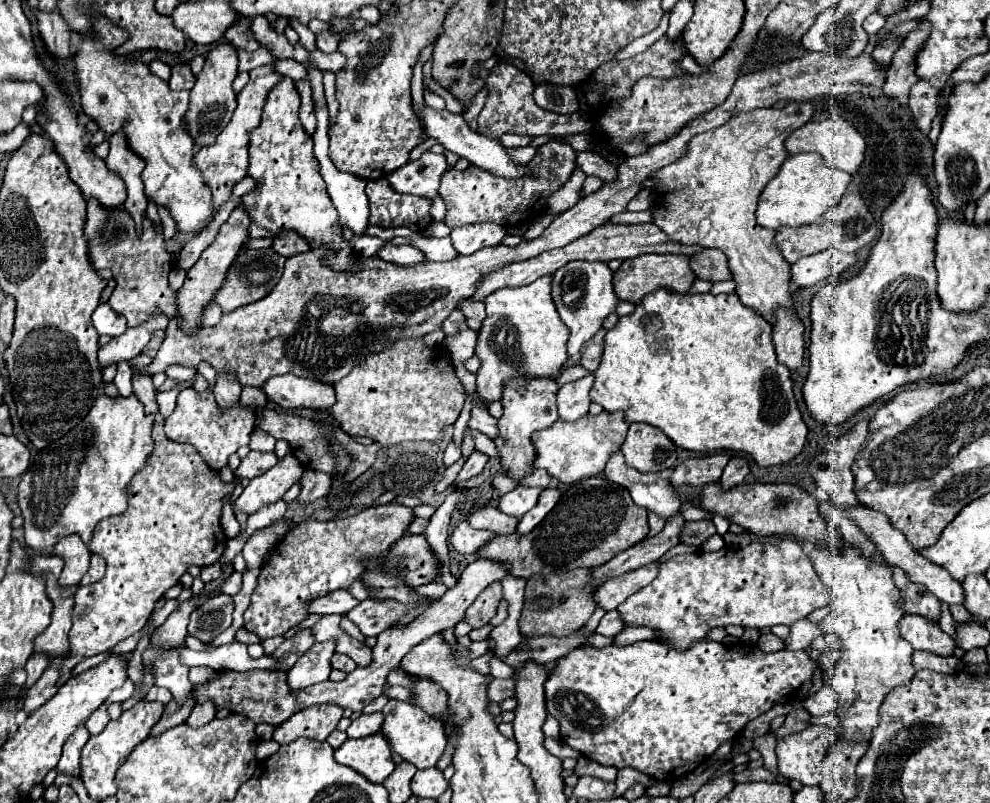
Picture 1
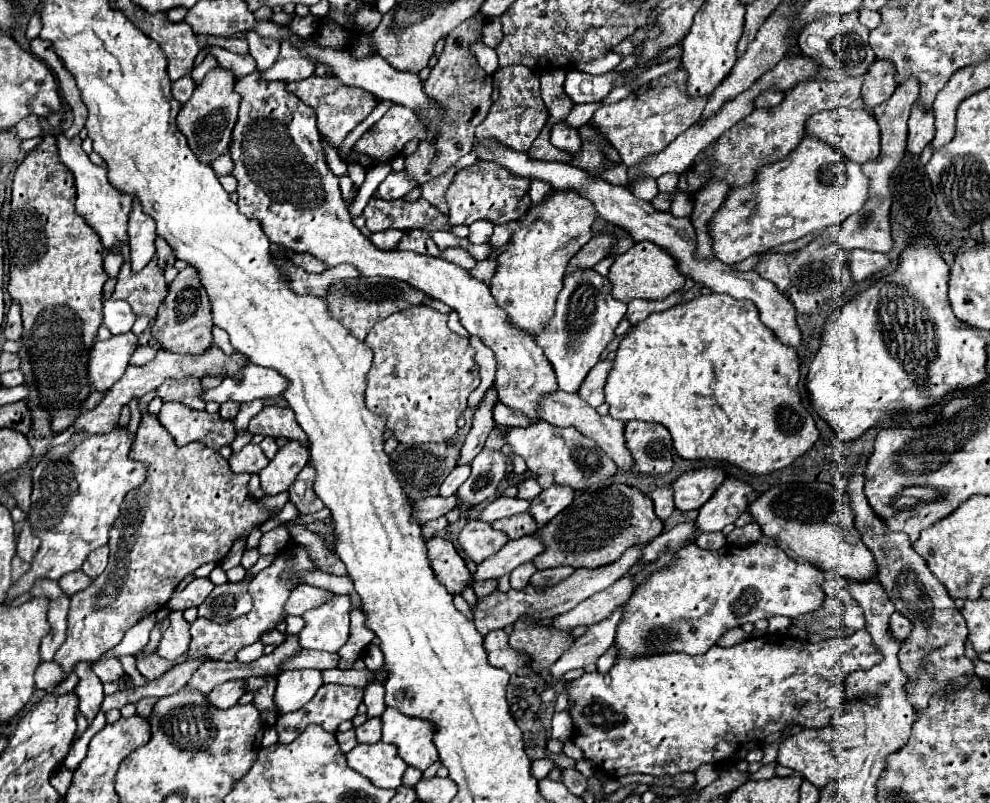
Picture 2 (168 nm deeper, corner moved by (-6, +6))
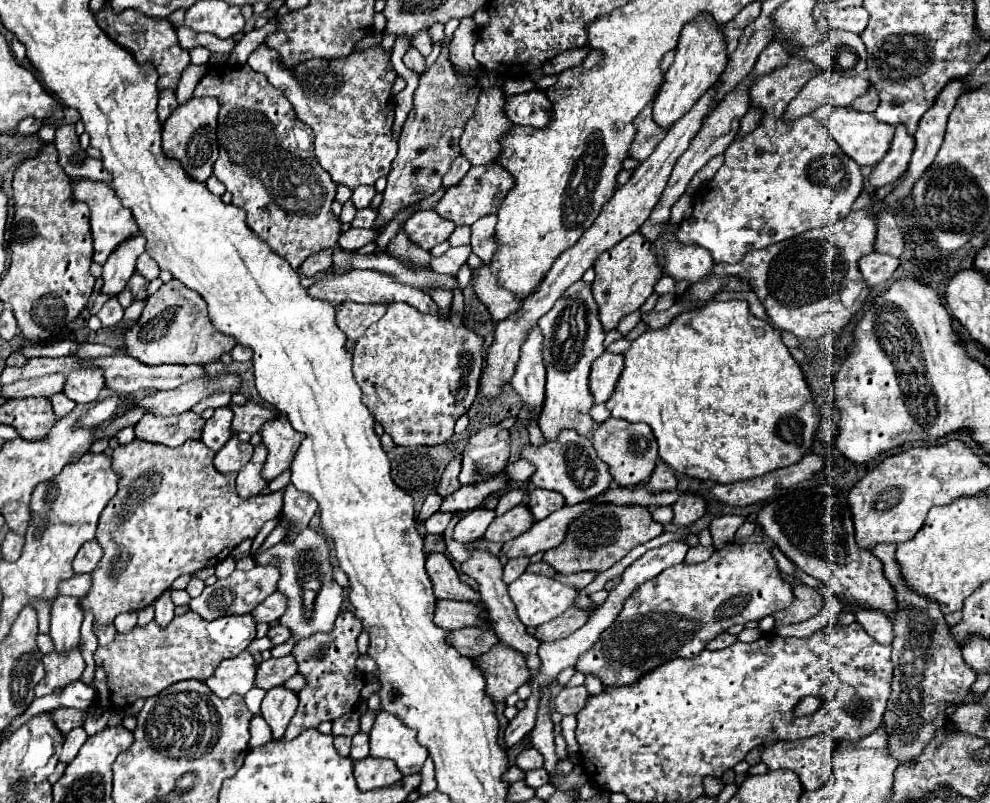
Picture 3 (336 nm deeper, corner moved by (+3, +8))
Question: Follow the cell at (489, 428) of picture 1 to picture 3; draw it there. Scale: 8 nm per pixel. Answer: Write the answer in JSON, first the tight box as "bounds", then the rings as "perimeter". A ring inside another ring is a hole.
{"bounds":[523,431,613,505],"perimeter":[[[563,431],[559,435],[559,441],[555,441],[555,443],[547,441],[543,447],[525,445],[523,459],[533,463],[537,469],[531,483],[535,483],[535,487],[561,493],[565,497],[567,505],[577,505],[577,503],[583,503],[583,501],[589,501],[589,499],[601,495],[605,489],[609,489],[609,485],[613,481],[609,475],[609,467],[605,463],[601,463],[601,459],[597,457],[597,453],[591,445],[591,439],[581,437],[575,431]]]}

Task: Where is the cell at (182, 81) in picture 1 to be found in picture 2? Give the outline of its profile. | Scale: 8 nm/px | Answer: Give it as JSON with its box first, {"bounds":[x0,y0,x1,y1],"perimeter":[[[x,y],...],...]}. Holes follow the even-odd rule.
{"bounds":[172,75,196,105],"perimeter":[[[190,75],[180,77],[178,81],[174,81],[174,83],[172,83],[172,95],[174,95],[182,105],[184,105],[184,103],[190,99],[190,95],[192,95],[194,87],[196,87],[196,83],[194,83],[194,79],[192,79]]]}

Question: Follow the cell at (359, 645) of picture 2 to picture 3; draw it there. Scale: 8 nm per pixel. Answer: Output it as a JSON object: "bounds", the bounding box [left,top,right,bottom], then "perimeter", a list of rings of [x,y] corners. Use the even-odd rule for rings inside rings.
{"bounds":[285,611,365,741],"perimeter":[[[345,611],[335,619],[333,631],[309,635],[309,639],[301,639],[301,643],[295,643],[291,655],[297,659],[297,673],[305,677],[305,687],[297,693],[299,707],[285,731],[285,739],[291,741],[305,729],[355,711],[357,703],[361,701],[359,693],[365,685],[365,675],[355,667],[355,661],[359,657],[357,637],[361,629],[361,621],[351,611]]]}

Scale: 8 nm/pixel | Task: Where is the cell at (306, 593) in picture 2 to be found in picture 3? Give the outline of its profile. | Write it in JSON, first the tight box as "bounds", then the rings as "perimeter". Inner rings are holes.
{"bounds":[251,591,287,623],"perimeter":[[[275,591],[275,593],[269,595],[265,601],[261,601],[261,603],[251,611],[251,615],[253,615],[255,623],[273,623],[273,621],[277,621],[277,619],[285,613],[285,609],[287,609],[285,597],[283,597],[279,591]]]}

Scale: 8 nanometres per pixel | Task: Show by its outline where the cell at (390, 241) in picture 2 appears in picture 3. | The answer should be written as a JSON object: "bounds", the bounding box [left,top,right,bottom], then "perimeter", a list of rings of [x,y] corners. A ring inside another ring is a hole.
{"bounds":[341,229,377,251],"perimeter":[[[349,229],[341,235],[341,247],[345,247],[345,251],[355,251],[375,239],[377,233],[373,229]]]}

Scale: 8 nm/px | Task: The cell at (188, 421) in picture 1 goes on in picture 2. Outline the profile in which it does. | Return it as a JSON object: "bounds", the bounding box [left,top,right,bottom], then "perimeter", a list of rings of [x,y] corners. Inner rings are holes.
{"bounds":[158,401,238,451],"perimeter":[[[166,401],[158,413],[158,419],[176,439],[178,447],[200,441],[210,449],[220,451],[222,447],[230,447],[238,435],[232,419],[226,421],[218,413],[196,411],[176,401]]]}

